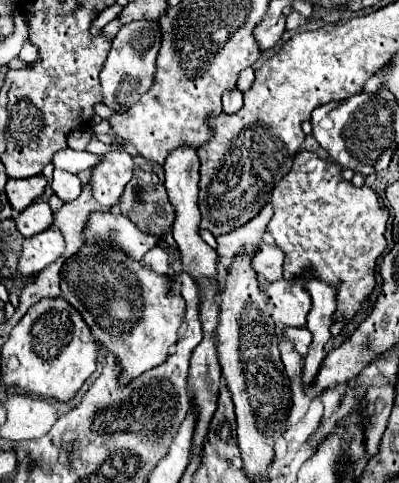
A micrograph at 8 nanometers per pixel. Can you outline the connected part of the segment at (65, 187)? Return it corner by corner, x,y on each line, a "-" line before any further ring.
54,169
51,187
54,193
64,203
67,203
80,195
82,184
77,175
61,169

